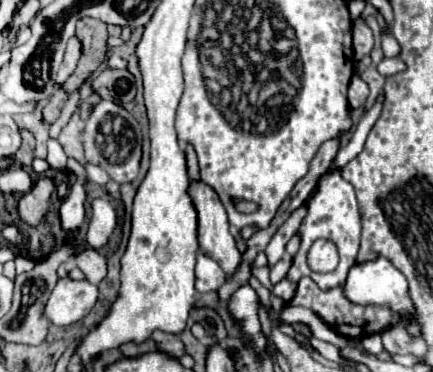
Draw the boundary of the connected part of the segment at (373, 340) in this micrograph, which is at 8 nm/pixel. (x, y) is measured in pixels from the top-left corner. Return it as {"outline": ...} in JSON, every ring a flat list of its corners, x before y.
{"outline":[[375,333,375,335,367,335,367,337,363,337,363,347,367,349,367,351,371,351,371,353,381,353,383,351,383,345,381,345,381,335,379,333]]}

